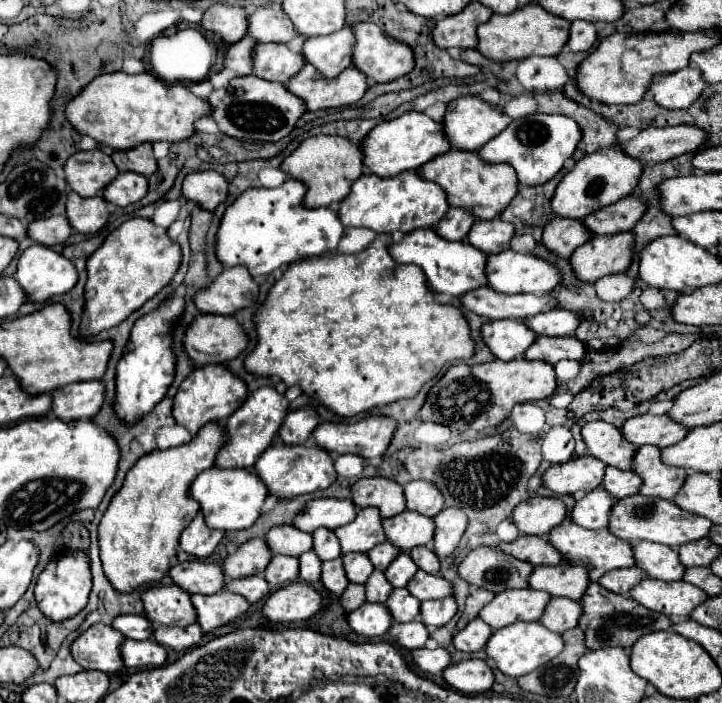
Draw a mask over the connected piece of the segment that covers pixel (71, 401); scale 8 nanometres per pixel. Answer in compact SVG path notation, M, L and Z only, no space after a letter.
M86 380L54 390L52 416L66 422L78 418L94 418L102 408L106 386L102 380Z

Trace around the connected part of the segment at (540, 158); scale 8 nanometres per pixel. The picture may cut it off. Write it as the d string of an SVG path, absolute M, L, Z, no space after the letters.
M532 114L532 116L514 120L502 134L498 134L488 144L484 144L478 150L478 154L484 162L512 164L522 184L536 186L536 184L548 182L560 172L564 162L574 154L580 140L582 140L582 130L572 118L562 114L550 114L550 116Z

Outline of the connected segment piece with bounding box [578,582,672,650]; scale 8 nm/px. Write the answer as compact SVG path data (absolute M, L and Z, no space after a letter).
M598 582L588 586L580 604L582 604L582 616L578 620L578 628L584 632L586 646L590 650L598 650L598 648L604 648L604 646L628 648L638 638L642 638L644 634L650 634L650 632L656 632L656 630L668 630L672 626L668 616L648 610L628 596L620 596L620 594L610 592L610 590L604 590Z

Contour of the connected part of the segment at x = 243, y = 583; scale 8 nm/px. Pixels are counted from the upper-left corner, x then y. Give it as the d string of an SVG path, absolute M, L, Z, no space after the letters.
M250 576L250 578L240 578L240 580L228 578L224 584L224 590L244 596L250 604L256 604L260 598L268 596L268 584L260 576Z

